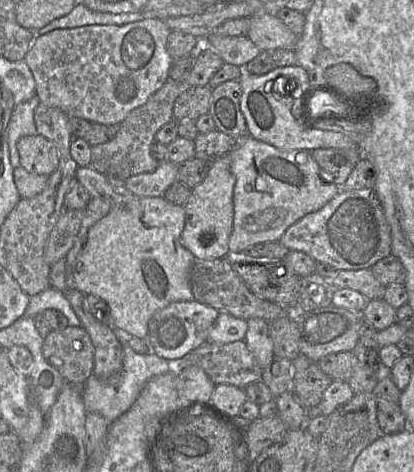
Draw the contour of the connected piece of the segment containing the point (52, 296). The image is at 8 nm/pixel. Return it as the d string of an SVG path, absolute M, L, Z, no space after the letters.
M53 287L31 296L23 316L29 316L34 319L35 315L48 309L55 309L63 313L70 326L81 326L79 318L74 312L68 299L64 296L64 293Z

